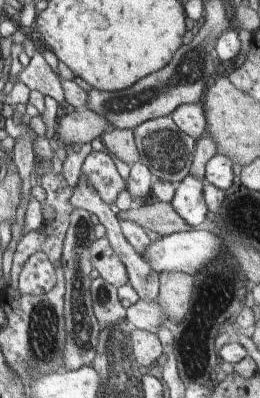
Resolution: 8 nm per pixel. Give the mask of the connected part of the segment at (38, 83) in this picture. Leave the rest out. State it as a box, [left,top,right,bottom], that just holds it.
[18,51,74,109]

